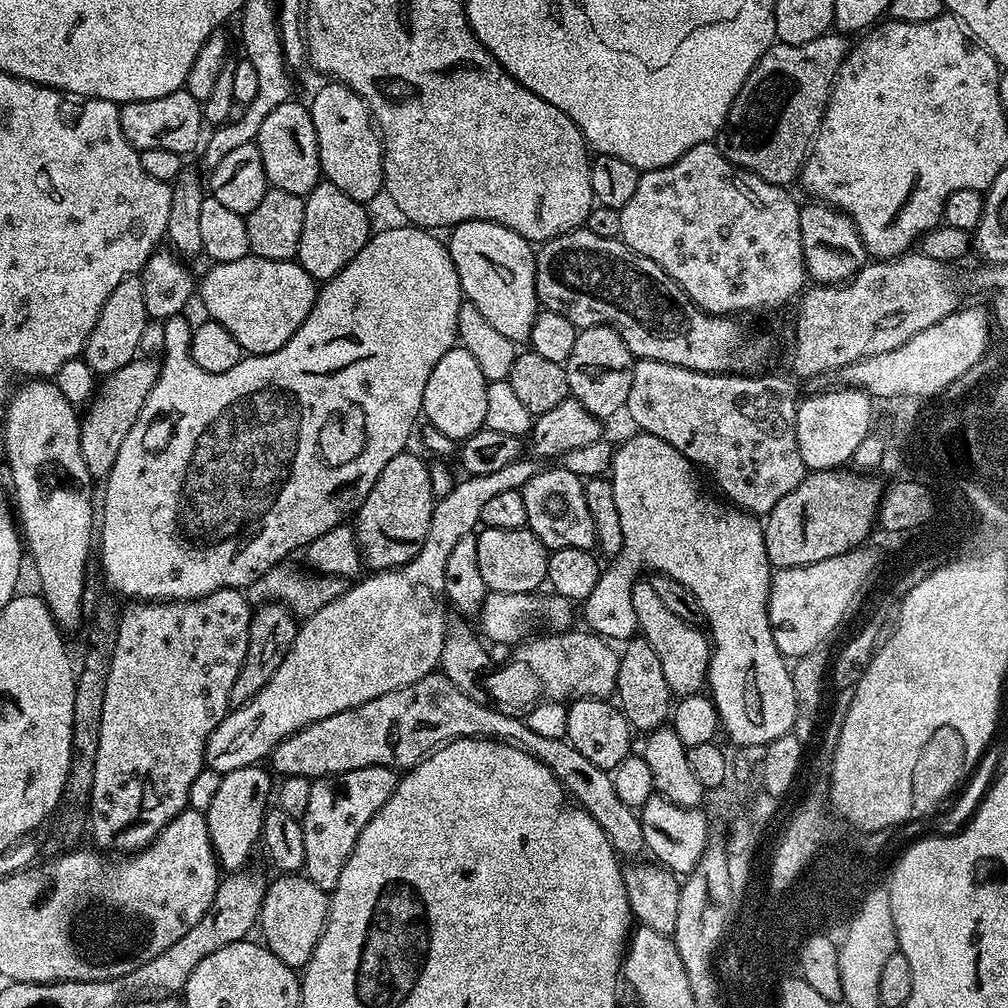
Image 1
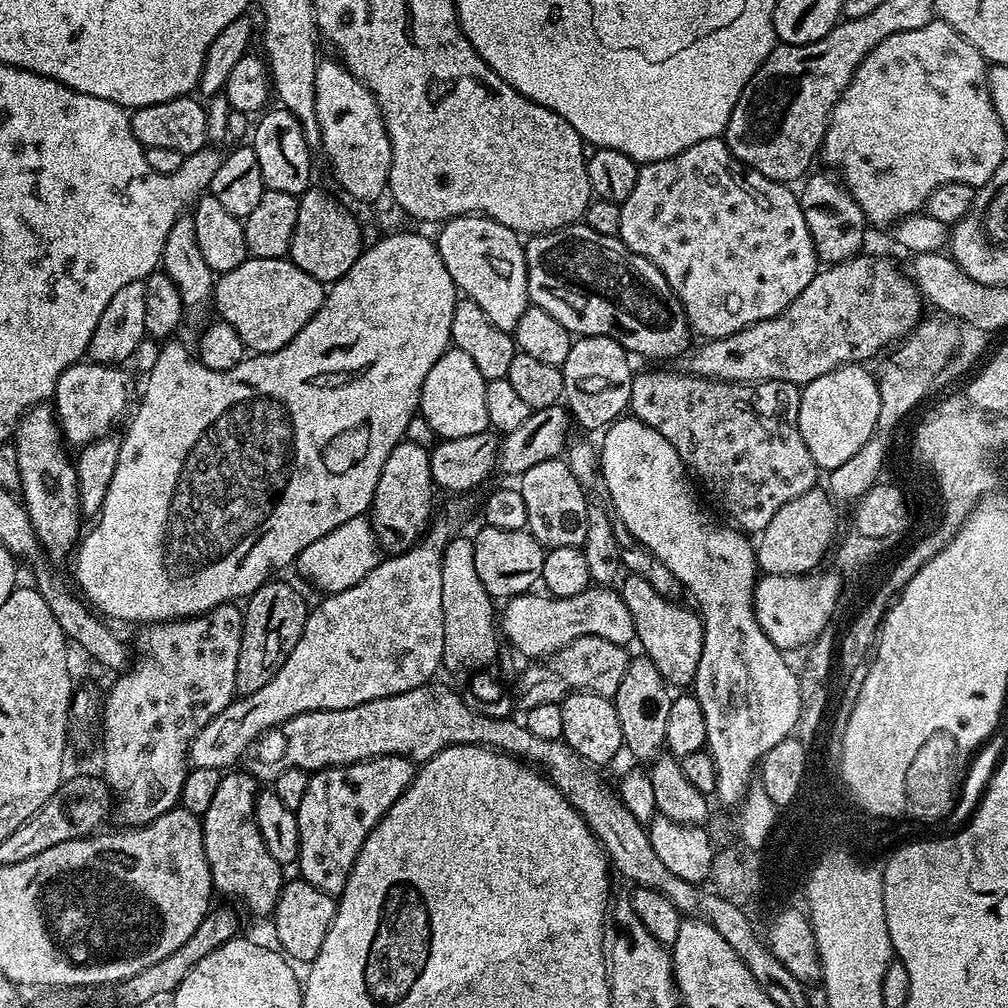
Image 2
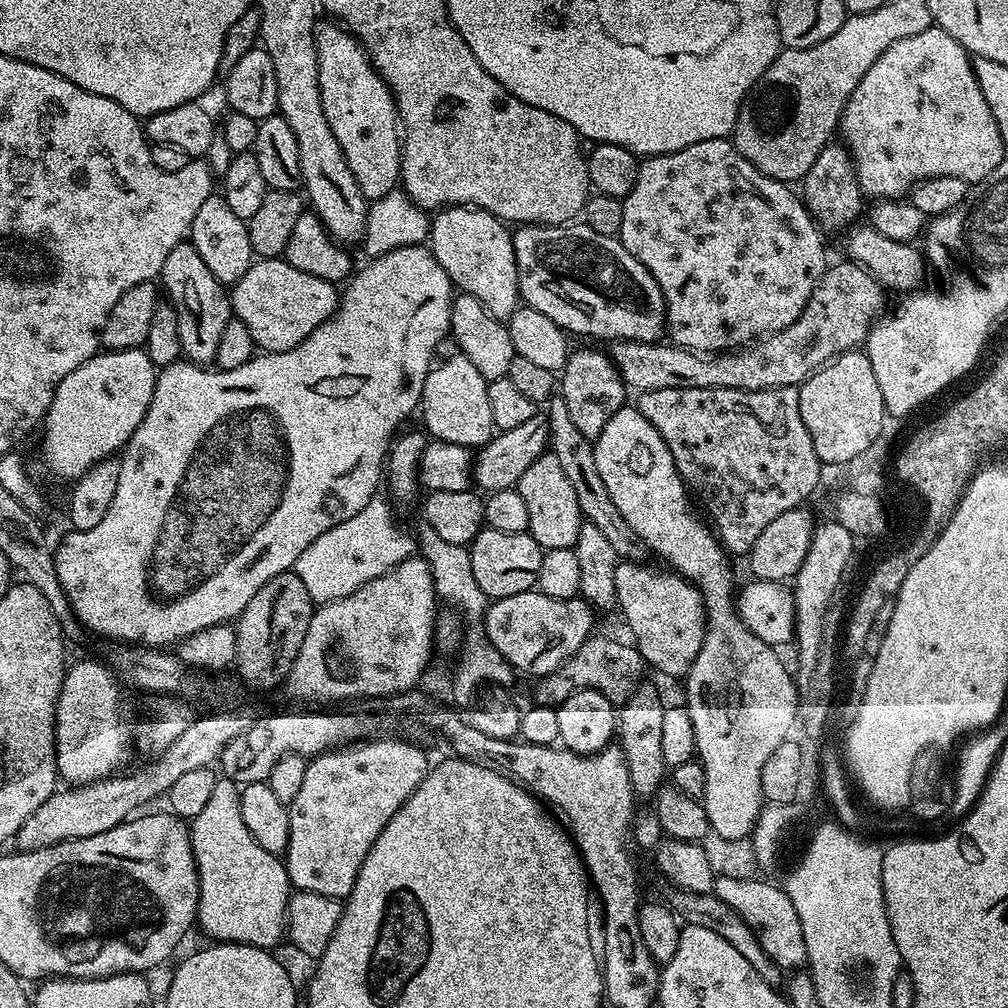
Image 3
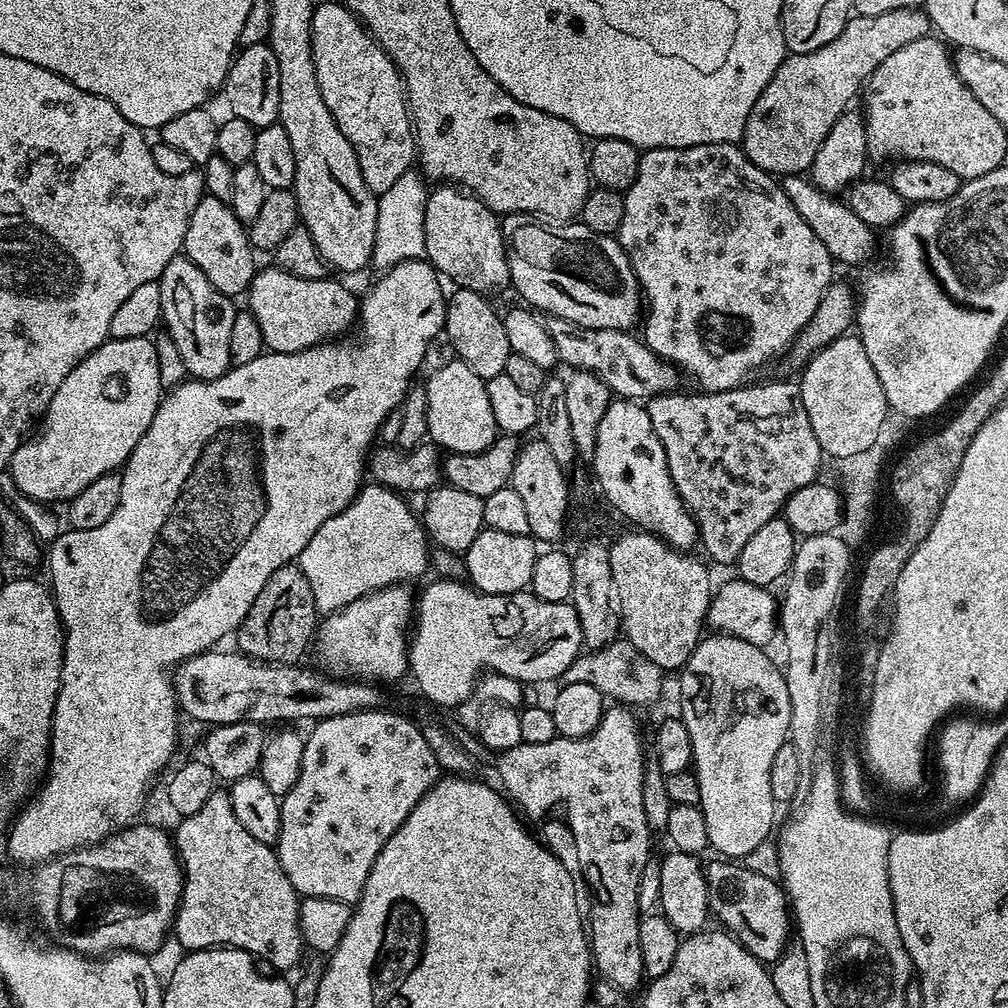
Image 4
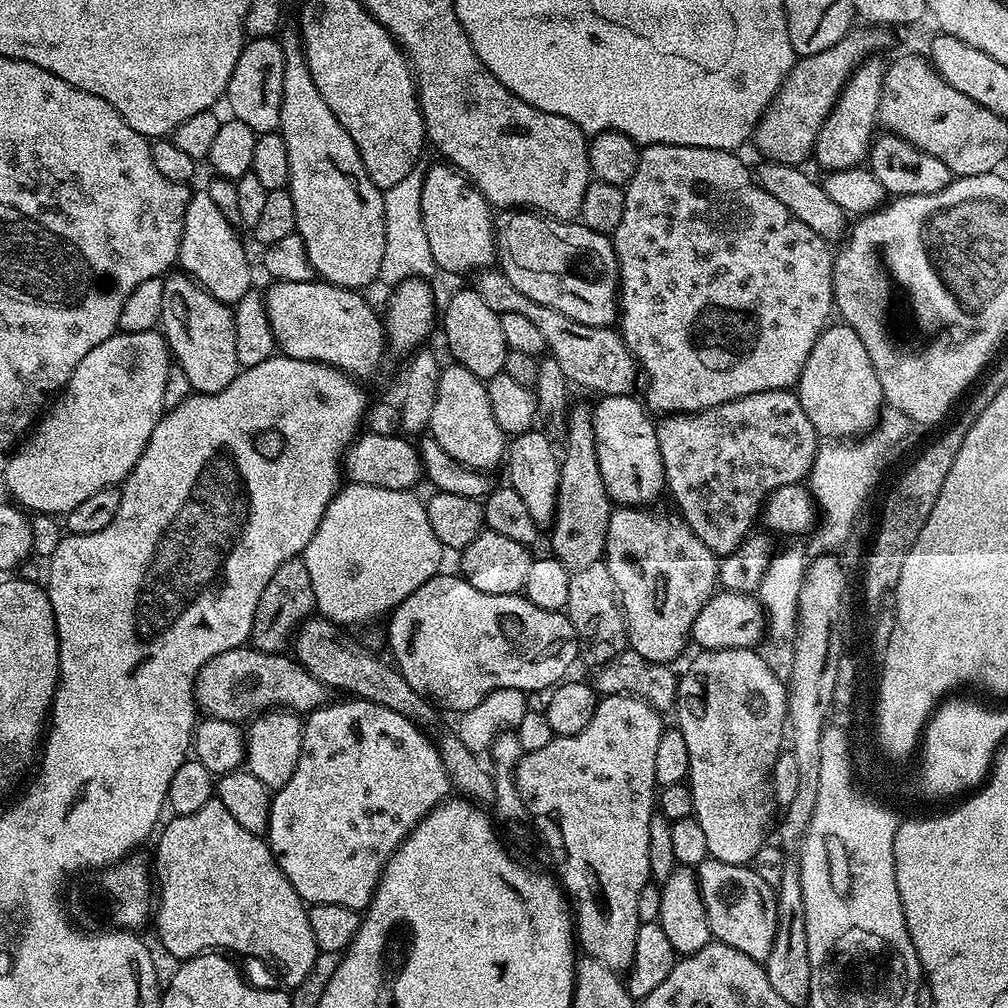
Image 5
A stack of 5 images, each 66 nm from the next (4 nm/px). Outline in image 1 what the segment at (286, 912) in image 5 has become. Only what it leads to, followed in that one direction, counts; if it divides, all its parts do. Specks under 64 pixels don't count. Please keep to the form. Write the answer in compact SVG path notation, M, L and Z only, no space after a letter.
M254 764L221 775L214 799L204 812L204 820L208 823L208 833L212 849L216 851L216 861L225 873L231 874L247 869L252 851L261 843L260 831L264 825L264 813L270 807L270 797L274 792L274 780L272 784L271 779L273 780L273 777L267 767Z

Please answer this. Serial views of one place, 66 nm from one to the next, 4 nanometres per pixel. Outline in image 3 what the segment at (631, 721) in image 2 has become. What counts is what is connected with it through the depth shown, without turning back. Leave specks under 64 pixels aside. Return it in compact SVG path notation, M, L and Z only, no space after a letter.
M642 684L628 697L618 712L618 740L627 759L631 786L641 799L651 799L657 795L666 780L668 767L662 756L665 707L665 701L662 702L659 692L652 686Z

